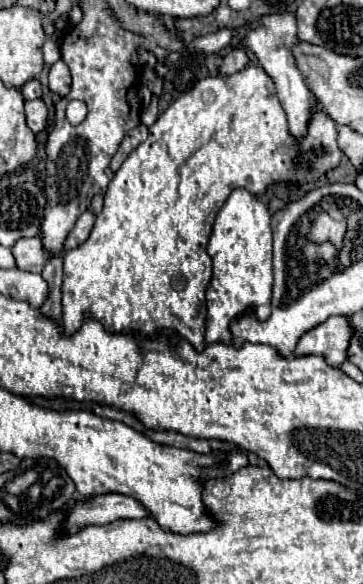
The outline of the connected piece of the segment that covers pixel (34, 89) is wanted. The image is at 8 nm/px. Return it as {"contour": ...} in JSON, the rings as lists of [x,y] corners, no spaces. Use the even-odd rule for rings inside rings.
{"contour":[[[38,79],[28,81],[28,83],[22,87],[22,95],[24,95],[24,99],[38,99],[38,97],[42,95],[40,81],[38,81]]]}

